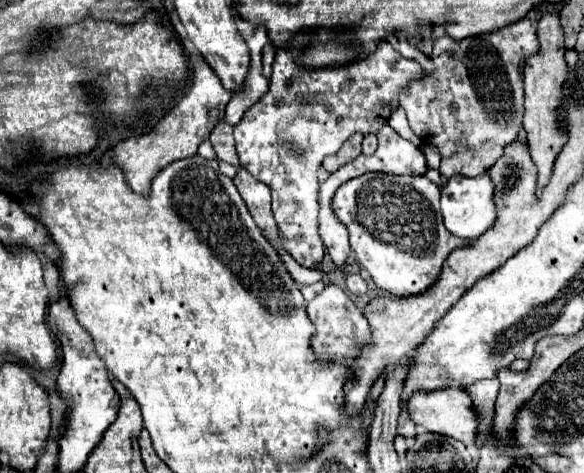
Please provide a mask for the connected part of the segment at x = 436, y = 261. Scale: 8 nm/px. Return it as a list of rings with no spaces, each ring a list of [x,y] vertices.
[[[380,172],[362,174],[338,188],[332,198],[332,210],[334,216],[348,228],[350,248],[356,252],[356,260],[370,272],[376,286],[394,298],[410,298],[432,288],[448,254],[470,246],[470,240],[456,238],[446,230],[440,214],[440,188],[426,176],[394,176]]]

